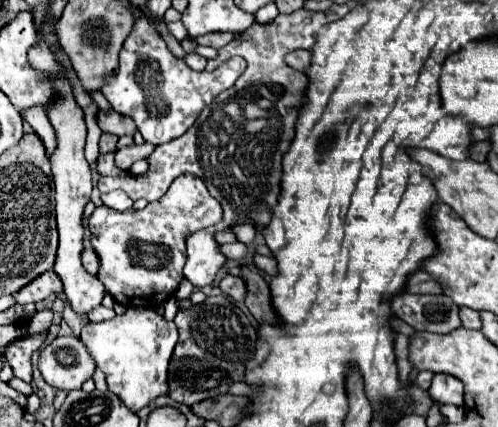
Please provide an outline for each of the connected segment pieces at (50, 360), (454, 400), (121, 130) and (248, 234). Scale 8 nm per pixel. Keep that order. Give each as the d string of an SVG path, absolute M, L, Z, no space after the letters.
M57 337L39 355L43 379L59 389L81 389L83 381L93 375L95 363L77 337Z
M433 375L429 397L439 405L463 405L463 383L451 375Z
M99 111L99 127L101 127L101 131L105 131L105 133L113 133L113 135L117 135L117 137L123 137L123 135L135 135L135 131L137 131L137 127L135 127L135 123L133 123L133 119L127 119L125 115L121 115L121 113L117 113L117 111Z
M245 225L245 227L235 227L233 233L235 233L237 239L243 241L243 243L253 243L253 239L255 239L255 235L257 235L255 227L249 227L249 225Z

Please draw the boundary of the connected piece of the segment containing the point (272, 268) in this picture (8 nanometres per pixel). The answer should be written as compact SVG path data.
M255 255L255 265L259 267L259 269L263 269L265 273L269 273L269 275L277 275L277 261L273 259L273 257L263 257L263 255Z

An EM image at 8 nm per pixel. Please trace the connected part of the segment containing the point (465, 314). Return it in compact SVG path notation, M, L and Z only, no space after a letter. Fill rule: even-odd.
M459 307L459 319L461 319L461 325L467 329L479 329L481 327L479 313L469 309L469 307Z

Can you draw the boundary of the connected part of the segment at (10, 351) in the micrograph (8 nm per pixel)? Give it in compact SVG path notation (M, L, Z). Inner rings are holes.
M45 331L41 333L29 333L29 335L21 335L21 339L15 339L7 345L5 349L5 357L15 373L15 377L31 383L31 353L35 349L41 347L41 343L45 341Z

